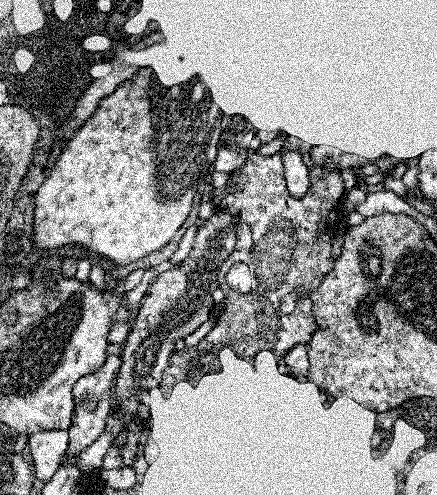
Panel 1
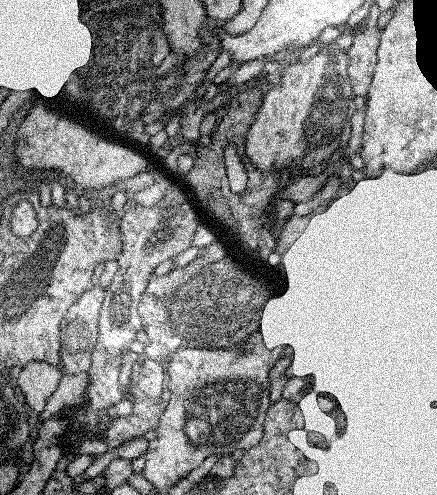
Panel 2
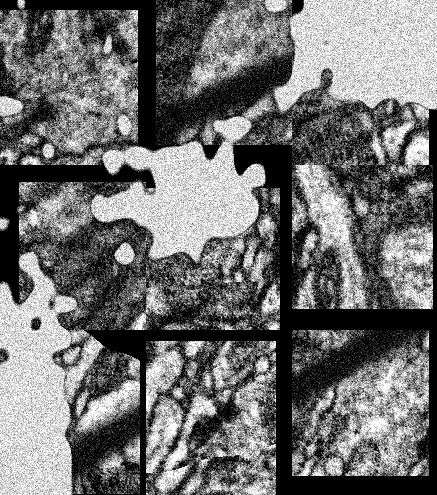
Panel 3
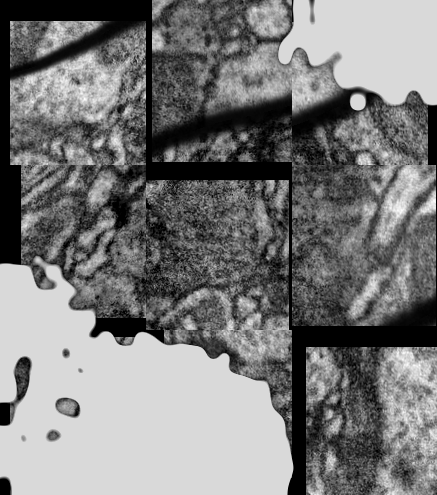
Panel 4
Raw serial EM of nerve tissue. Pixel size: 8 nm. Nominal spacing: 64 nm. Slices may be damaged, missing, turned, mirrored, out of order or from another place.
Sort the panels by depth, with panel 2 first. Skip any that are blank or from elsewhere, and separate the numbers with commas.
2, 1, 3, 4

